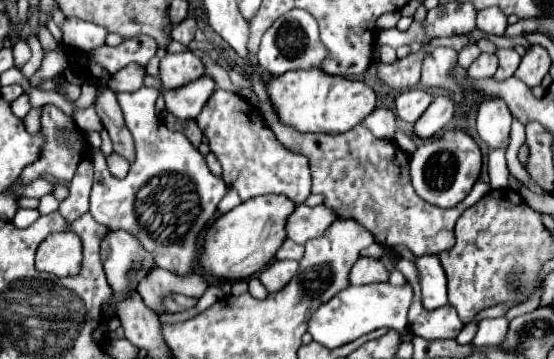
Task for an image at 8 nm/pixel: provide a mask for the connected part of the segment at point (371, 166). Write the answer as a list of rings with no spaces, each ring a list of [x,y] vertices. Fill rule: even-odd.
[[[256,66],[248,68],[248,76],[252,82],[252,90],[258,96],[258,106],[264,114],[268,128],[276,134],[278,142],[296,154],[302,154],[310,160],[312,170],[312,194],[324,196],[324,206],[330,208],[336,218],[356,220],[362,224],[372,236],[374,242],[396,248],[406,246],[414,256],[440,254],[450,250],[456,244],[454,224],[462,216],[466,208],[476,204],[482,196],[490,192],[490,184],[478,180],[470,190],[468,198],[464,198],[458,206],[438,208],[418,198],[410,184],[408,162],[410,156],[392,140],[376,138],[364,124],[354,126],[344,134],[302,134],[284,124],[266,92],[266,82]]]

